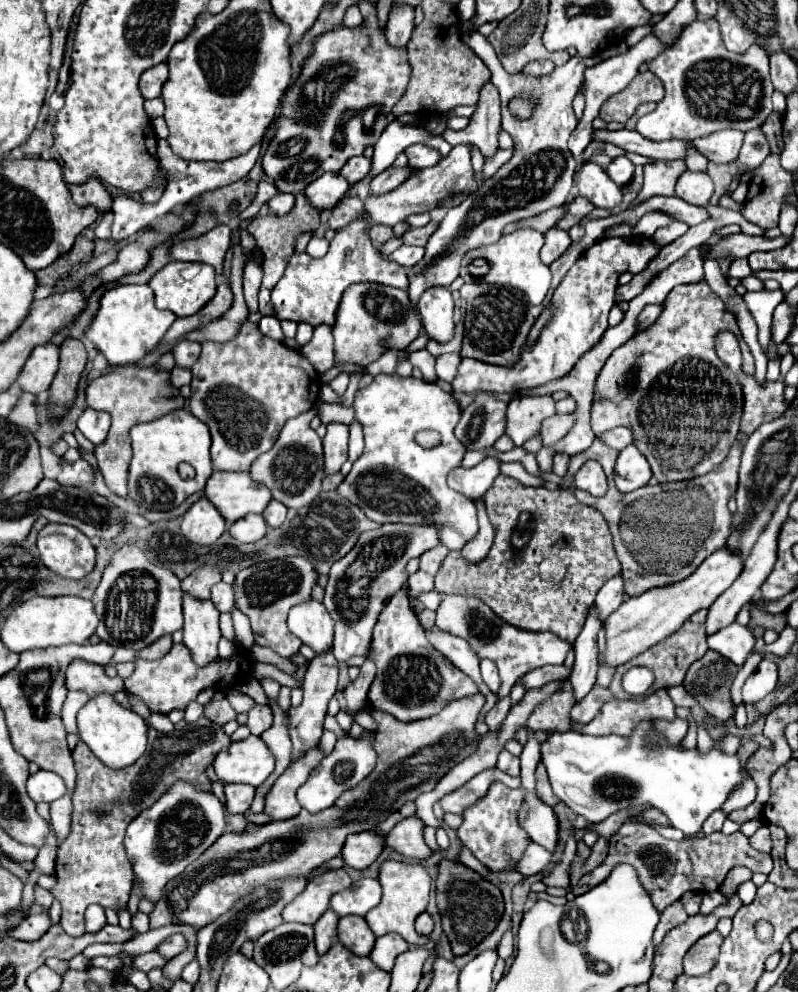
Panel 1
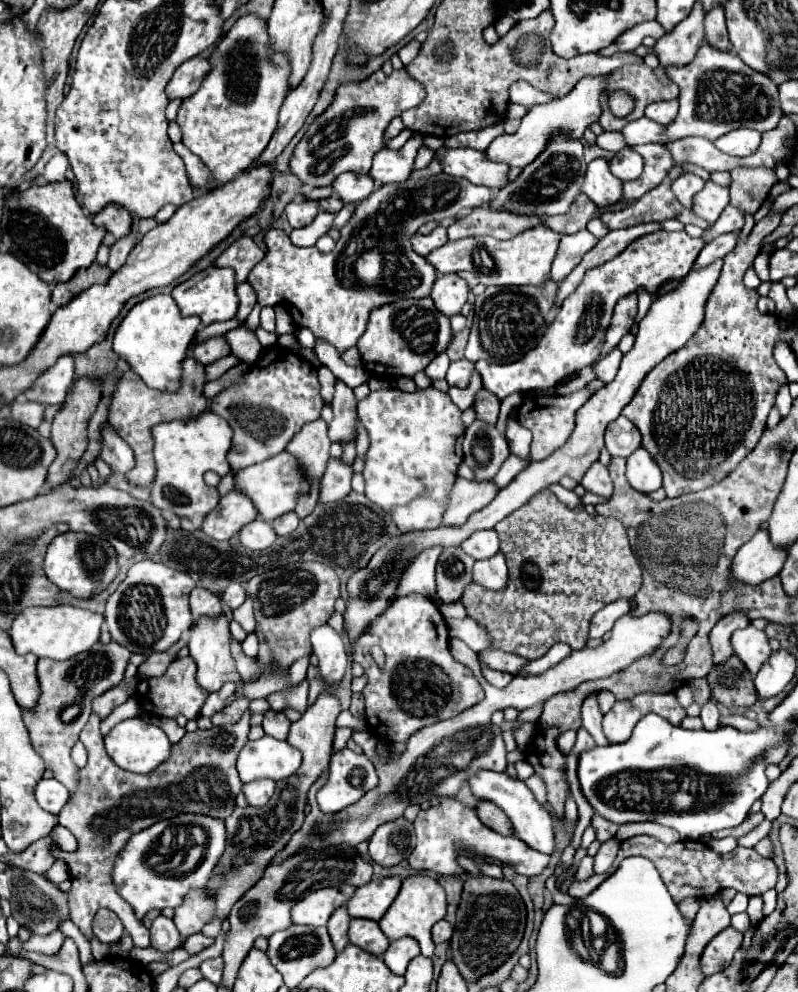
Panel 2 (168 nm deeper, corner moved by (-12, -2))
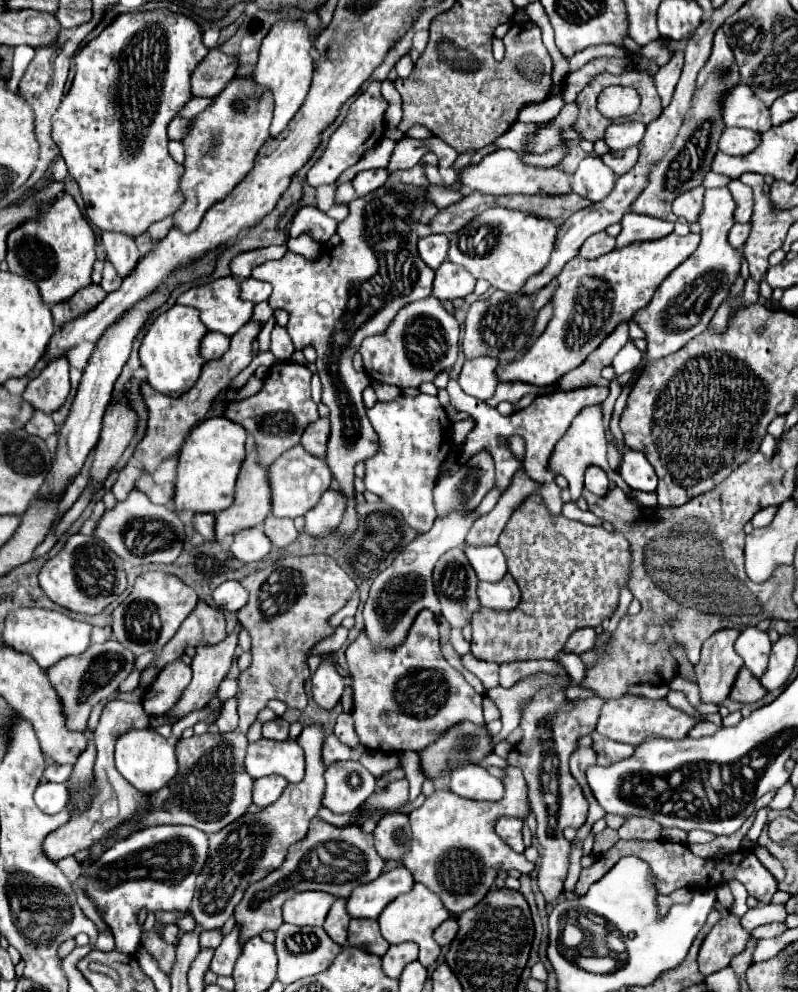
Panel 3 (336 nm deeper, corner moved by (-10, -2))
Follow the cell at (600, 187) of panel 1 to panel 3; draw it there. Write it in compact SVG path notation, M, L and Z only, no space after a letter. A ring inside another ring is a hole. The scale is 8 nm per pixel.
M586 156L572 176L572 190L592 202L604 200L616 184L616 174L600 156Z

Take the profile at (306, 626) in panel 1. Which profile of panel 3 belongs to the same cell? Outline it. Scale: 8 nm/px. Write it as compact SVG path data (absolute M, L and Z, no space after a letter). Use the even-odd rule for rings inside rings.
M322 658L318 670L312 674L312 696L322 708L334 708L344 692L344 676L338 674L336 662Z

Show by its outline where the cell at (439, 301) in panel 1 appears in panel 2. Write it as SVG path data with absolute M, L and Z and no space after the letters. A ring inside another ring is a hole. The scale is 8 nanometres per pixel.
M442 274L432 286L430 298L444 316L454 316L466 304L470 286L458 274Z

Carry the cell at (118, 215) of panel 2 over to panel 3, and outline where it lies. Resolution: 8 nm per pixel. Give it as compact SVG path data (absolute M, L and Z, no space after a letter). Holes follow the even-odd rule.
M102 232L100 234L100 244L104 246L108 260L114 264L116 272L122 278L128 276L134 270L138 258L140 258L140 252L136 248L136 242L128 234Z

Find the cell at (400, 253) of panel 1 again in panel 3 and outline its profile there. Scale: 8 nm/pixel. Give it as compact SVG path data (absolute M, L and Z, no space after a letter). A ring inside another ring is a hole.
M486 210L476 220L450 236L448 260L464 266L474 278L488 280L504 292L520 292L526 280L550 262L558 228L544 220L518 210Z

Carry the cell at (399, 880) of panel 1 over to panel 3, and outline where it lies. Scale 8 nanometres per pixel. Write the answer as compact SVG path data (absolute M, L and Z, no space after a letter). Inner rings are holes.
M414 884L414 888L408 894L402 894L400 898L396 898L396 902L392 902L392 906L388 906L388 910L384 910L384 914L380 914L378 922L380 922L380 930L382 936L390 942L390 944L400 944L400 942L416 942L420 946L420 964L422 966L430 966L436 962L438 954L440 954L440 946L434 942L432 938L432 930L442 924L444 920L448 920L450 912L446 910L446 906L440 902L440 898L428 890L424 884Z

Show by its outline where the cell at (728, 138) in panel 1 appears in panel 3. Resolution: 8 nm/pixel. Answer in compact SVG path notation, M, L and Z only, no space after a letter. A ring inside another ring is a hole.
M744 128L724 130L718 140L718 148L730 156L750 154L752 150L758 148L758 144L760 144L760 134L756 134L752 130L744 130Z

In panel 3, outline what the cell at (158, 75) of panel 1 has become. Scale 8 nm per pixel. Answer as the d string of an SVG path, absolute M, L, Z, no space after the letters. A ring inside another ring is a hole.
M218 48L210 50L210 54L194 68L190 76L192 94L198 98L216 96L230 78L236 74L236 58L222 54Z

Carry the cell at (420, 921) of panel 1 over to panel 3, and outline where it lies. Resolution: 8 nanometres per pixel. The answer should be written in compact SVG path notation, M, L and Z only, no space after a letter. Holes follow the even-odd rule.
M446 920L446 922L442 922L436 930L434 930L434 940L440 944L440 946L446 946L446 944L450 944L452 942L452 938L456 936L456 930L458 930L458 924L456 924L456 920Z

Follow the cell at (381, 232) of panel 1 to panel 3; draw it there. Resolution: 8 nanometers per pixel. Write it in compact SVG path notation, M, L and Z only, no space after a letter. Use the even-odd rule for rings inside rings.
M430 234L418 240L418 253L420 258L436 270L446 260L450 240L446 234Z

